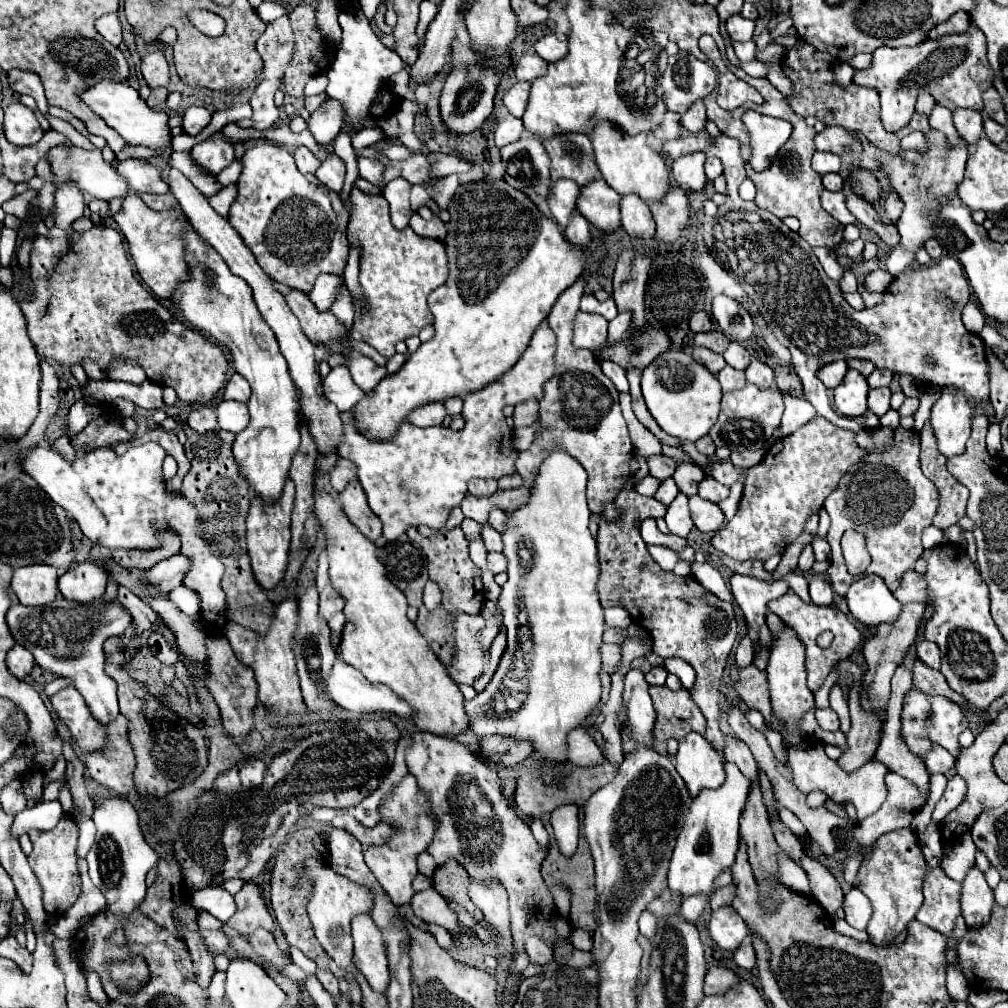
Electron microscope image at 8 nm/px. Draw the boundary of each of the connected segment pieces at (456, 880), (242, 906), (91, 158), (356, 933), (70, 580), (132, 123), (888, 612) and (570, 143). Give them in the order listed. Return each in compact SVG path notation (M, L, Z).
M451 858L451 860L447 860L447 864L439 866L431 880L433 880L433 888L443 898L463 906L477 922L483 920L483 912L467 896L467 872L455 858Z
M247 882L241 892L235 896L237 914L229 918L227 926L237 930L239 934L251 934L257 928L265 928L269 932L275 930L273 916L269 914L267 902L261 896L261 884Z
M55 146L49 150L47 154L49 162L51 162L51 170L55 174L55 184L63 184L67 180L75 180L79 182L79 188L85 190L87 194L95 196L95 198L103 198L103 200L113 200L113 198L127 198L129 194L129 186L127 186L127 180L121 178L121 174L115 170L113 164L105 162L103 156L101 156L101 150L95 148L95 150L83 150L83 148L75 148L75 146L69 146L69 150L63 150L61 146Z
M359 914L351 920L351 932L355 942L353 964L367 978L373 990L385 992L389 986L389 968L379 928L369 914Z
M83 562L75 568L69 568L59 578L59 590L67 600L75 602L93 602L103 598L105 586L109 580L109 570L95 562Z
M101 80L95 86L87 88L81 94L83 102L91 106L95 114L99 114L113 130L119 132L119 136L133 146L145 146L151 148L155 158L167 160L171 158L171 128L169 128L169 114L165 110L153 110L147 106L147 102L139 96L135 88L131 88L127 82L111 82L111 80Z
M863 576L855 580L845 594L849 612L857 622L875 628L883 622L895 622L901 612L901 602L891 594L883 578Z
M557 134L555 138L541 138L549 158L551 158L551 178L559 180L559 178L571 178L575 180L579 186L591 182L597 178L599 170L595 164L595 156L593 156L593 146L589 136L585 134Z

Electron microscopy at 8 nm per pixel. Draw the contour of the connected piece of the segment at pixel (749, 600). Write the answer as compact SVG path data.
M735 574L731 578L731 592L733 598L737 600L737 604L741 606L745 620L749 624L749 640L759 646L759 654L755 658L755 666L759 666L759 670L767 668L769 662L769 644L771 644L771 632L767 626L767 606L771 600L787 594L789 586L781 580L781 582L763 582L757 578L749 578L749 576L741 576Z

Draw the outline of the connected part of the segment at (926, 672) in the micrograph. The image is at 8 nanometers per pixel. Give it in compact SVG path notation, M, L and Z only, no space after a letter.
M915 658L911 672L913 672L913 684L919 686L919 690L923 690L927 694L943 694L949 700L953 700L953 702L957 702L961 706L967 706L965 698L961 698L955 690L949 688L949 684L945 682L945 678L943 678L943 674L939 670L931 670L931 666L923 666L923 662L919 662Z

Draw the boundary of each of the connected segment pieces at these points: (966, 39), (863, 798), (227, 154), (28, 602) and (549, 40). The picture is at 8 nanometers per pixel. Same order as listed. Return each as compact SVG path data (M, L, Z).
M971 24L967 28L967 32L963 34L947 34L941 36L939 40L931 40L927 38L925 42L917 44L917 46L909 46L909 48L877 48L873 52L873 66L869 70L857 70L853 82L859 86L871 86L879 90L881 96L881 124L887 132L897 132L903 126L907 126L915 104L911 104L911 90L919 90L925 88L935 96L935 102L941 106L947 106L949 110L955 108L973 108L973 110L983 110L983 100L981 94L987 86L991 86L991 78L993 78L993 70L987 62L987 46L981 46L981 30Z
M813 738L811 740L803 740L803 742L799 742L797 746L793 746L789 750L789 768L791 768L791 776L793 776L795 786L803 794L809 794L811 790L823 790L835 802L851 800L855 804L855 808L857 808L857 820L863 820L863 818L871 816L875 810L879 810L879 806L887 798L885 776L889 774L889 768L883 766L883 762L872 759L849 776L837 766L835 760L831 760L823 752L823 744L815 742Z
M215 136L195 144L191 148L191 156L207 172L219 174L225 166L229 166L235 160L235 148L229 138Z
M47 564L23 566L13 572L11 590L25 606L47 606L55 600L59 570Z
M551 32L551 34L545 34L543 38L539 38L535 42L535 52L547 60L547 62L555 62L555 60L561 60L565 54L567 54L567 36L565 34L557 34L557 32Z

